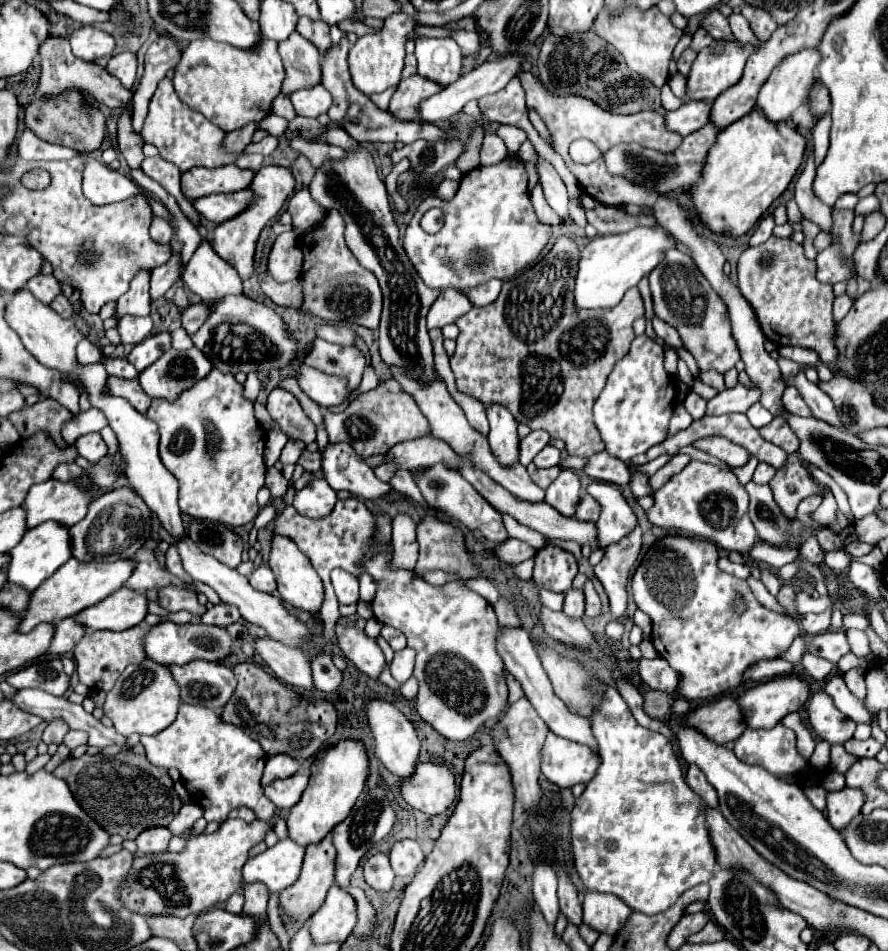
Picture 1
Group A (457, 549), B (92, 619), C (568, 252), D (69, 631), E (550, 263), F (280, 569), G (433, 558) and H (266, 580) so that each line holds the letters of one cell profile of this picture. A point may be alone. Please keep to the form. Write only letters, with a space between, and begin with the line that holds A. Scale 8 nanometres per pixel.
A G
B
C E
D
F
H

